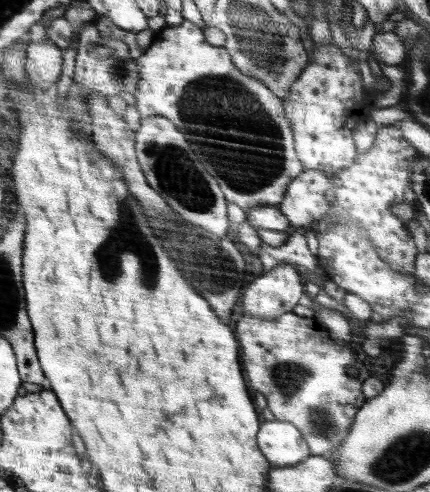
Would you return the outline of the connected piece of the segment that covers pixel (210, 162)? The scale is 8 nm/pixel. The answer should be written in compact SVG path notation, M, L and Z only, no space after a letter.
M184 20L180 26L167 26L155 33L156 36L154 40L152 40L150 47L136 60L138 75L140 75L140 83L134 98L136 98L136 108L139 110L141 118L147 119L150 117L163 116L172 121L172 123L176 125L176 128L179 128L180 131L183 132L183 135L188 138L191 148L202 161L204 168L215 177L226 200L231 201L232 204L237 204L242 210L248 212L250 208L263 207L264 205L267 207L274 207L277 206L278 203L283 202L290 188L290 184L293 180L302 175L305 170L294 150L294 135L292 134L290 121L288 121L286 115L284 115L283 101L278 98L278 96L272 94L262 81L258 81L248 76L246 73L240 72L240 69L236 68L234 62L231 61L231 56L227 53L228 48L211 46L208 44L203 30L192 24L192 22Z

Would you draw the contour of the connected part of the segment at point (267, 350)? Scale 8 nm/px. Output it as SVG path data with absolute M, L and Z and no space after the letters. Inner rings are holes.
M293 312L274 320L244 316L236 324L236 336L239 336L240 346L244 348L244 368L252 388L266 398L267 406L275 418L291 422L300 428L300 432L304 432L304 436L308 436L308 444L312 444L312 455L324 455L344 443L359 408L367 402L363 384L370 376L368 368L360 364L352 349L338 346L326 330L318 328L314 318L300 318ZM350 368L358 370L355 376L348 372Z

